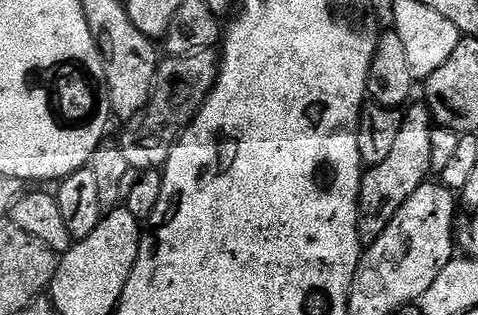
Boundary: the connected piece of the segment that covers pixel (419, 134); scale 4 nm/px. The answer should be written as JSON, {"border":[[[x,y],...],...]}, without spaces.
{"border":[[[412,103],[403,110],[402,131],[398,131],[398,140],[394,142],[394,148],[390,155],[382,159],[382,163],[371,166],[360,179],[360,218],[358,219],[358,231],[361,242],[371,243],[386,231],[390,219],[398,215],[402,203],[418,191],[424,182],[429,180],[432,173],[432,160],[430,159],[430,135],[434,128],[432,112],[427,104]]]}

